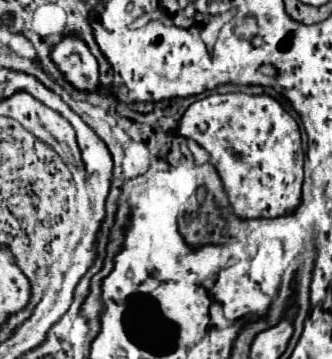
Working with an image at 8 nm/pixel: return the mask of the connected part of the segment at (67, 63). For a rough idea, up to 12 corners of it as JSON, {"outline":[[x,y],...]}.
{"outline":[[68,37],[52,49],[66,81],[98,89],[98,63],[84,41]]}

